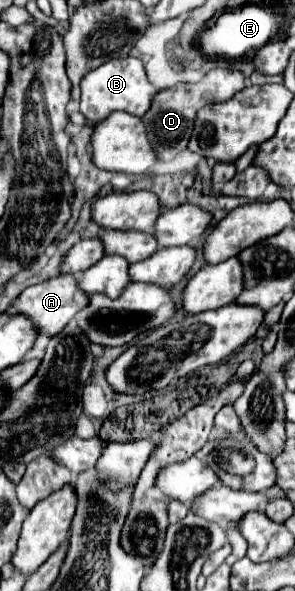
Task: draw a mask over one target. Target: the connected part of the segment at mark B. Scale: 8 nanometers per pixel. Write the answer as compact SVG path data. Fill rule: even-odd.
M118 58L118 60L110 60L102 66L98 66L96 70L88 72L82 82L80 82L80 112L90 120L90 122L102 122L102 118L106 118L106 114L114 112L114 110L126 110L128 114L134 116L144 116L156 96L154 86L148 82L146 72L144 72L144 64L138 58Z

